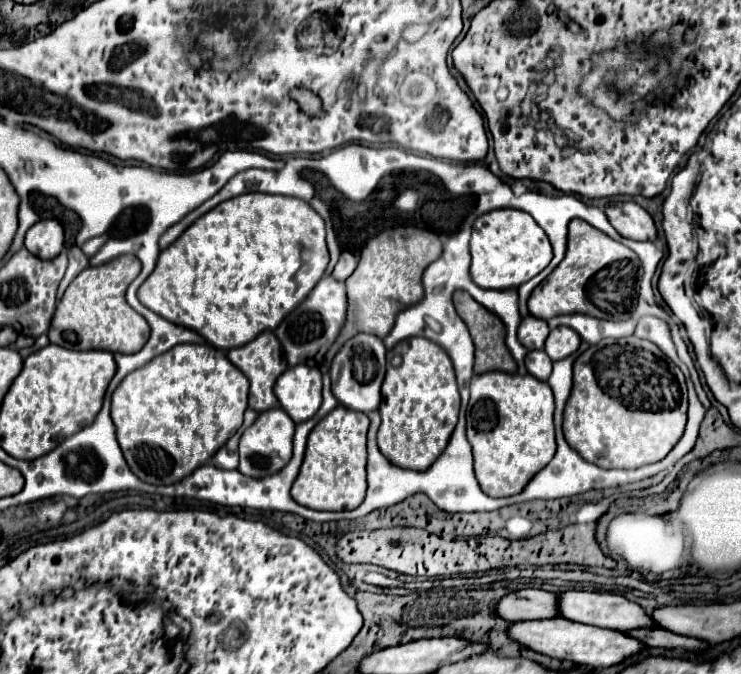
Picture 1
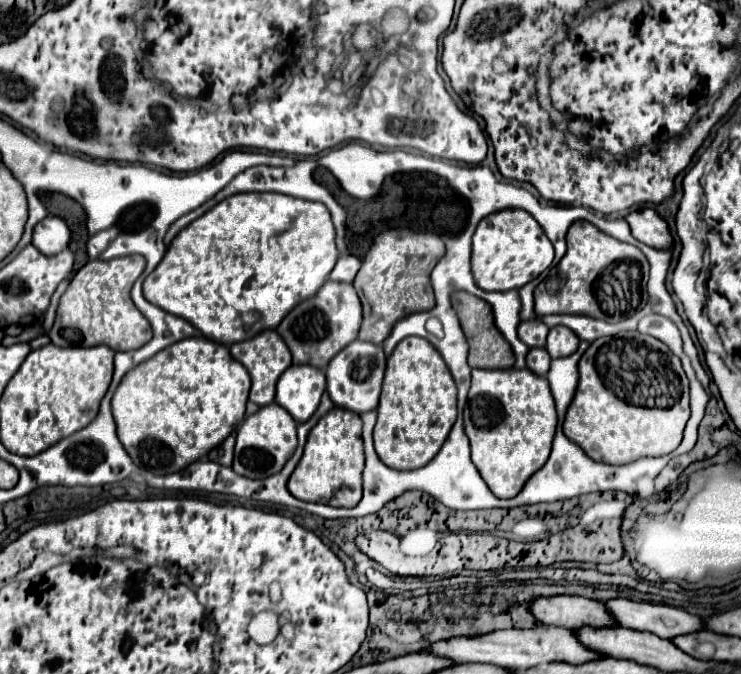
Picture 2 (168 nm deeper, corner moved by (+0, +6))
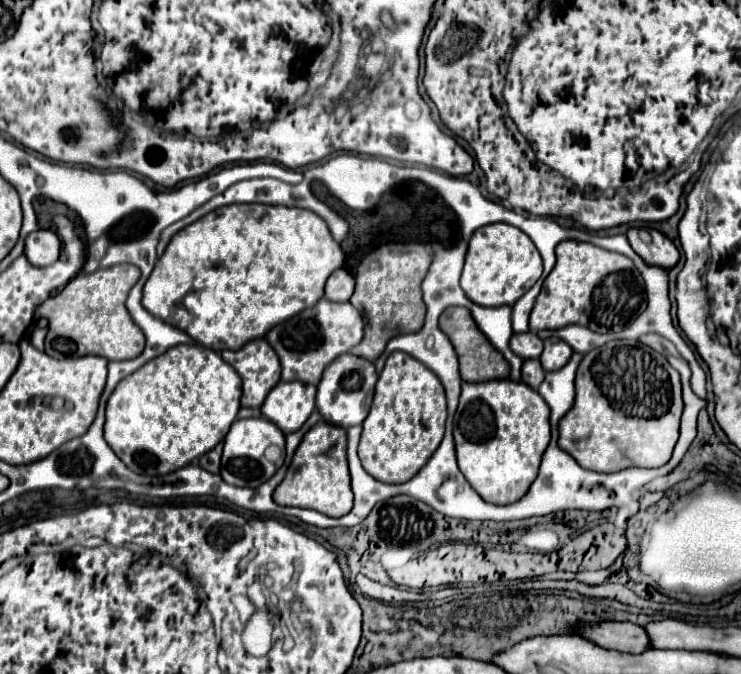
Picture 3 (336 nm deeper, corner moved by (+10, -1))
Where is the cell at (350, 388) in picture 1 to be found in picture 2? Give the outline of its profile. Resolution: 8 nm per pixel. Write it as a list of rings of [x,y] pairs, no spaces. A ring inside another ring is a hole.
[[[355,340],[349,346],[345,346],[327,366],[325,376],[327,376],[327,392],[333,400],[335,406],[353,410],[357,414],[369,412],[377,408],[379,402],[379,392],[381,392],[381,382],[383,382],[383,372],[385,372],[385,352],[379,344],[373,342],[361,342]]]

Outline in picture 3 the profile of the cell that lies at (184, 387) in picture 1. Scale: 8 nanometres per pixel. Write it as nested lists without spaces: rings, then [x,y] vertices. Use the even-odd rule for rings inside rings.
[[[177,345],[127,375],[107,401],[105,441],[135,473],[165,475],[221,443],[237,417],[241,377],[203,345]]]

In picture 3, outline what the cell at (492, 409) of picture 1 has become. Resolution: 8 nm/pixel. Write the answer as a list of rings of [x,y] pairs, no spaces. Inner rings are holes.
[[[511,379],[463,383],[453,435],[465,479],[487,503],[509,505],[529,491],[539,473],[541,457],[551,439],[549,405],[535,389]]]

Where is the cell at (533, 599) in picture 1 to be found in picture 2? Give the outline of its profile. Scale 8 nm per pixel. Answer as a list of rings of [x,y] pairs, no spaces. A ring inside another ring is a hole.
[[[537,596],[531,600],[529,610],[545,626],[561,626],[567,630],[575,630],[585,624],[595,628],[615,626],[615,620],[605,610],[603,602],[583,596]]]

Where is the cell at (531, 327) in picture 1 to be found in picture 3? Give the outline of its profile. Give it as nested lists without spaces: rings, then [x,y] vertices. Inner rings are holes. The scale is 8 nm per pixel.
[[[515,333],[511,337],[511,349],[521,359],[537,359],[543,351],[543,341],[535,333]]]

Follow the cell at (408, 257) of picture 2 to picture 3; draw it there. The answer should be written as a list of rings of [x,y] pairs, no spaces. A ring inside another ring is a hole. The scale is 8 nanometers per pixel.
[[[389,243],[363,257],[357,269],[357,285],[351,303],[363,313],[365,337],[351,351],[353,355],[375,361],[391,337],[399,333],[417,333],[423,327],[425,303],[421,299],[421,281],[431,261],[433,249],[423,243]]]

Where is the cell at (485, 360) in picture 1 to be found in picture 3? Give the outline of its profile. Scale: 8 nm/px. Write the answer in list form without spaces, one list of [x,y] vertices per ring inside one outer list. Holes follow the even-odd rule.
[[[449,307],[441,313],[439,317],[439,329],[449,337],[449,341],[455,347],[455,353],[459,357],[459,369],[461,369],[461,379],[467,383],[477,383],[477,381],[489,381],[489,379],[505,379],[509,377],[509,363],[505,357],[487,341],[487,337],[479,331],[475,325],[469,309],[465,307]]]

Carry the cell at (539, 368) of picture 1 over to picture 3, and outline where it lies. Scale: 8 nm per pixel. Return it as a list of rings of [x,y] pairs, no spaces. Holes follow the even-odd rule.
[[[529,359],[529,361],[525,361],[521,371],[523,371],[523,381],[525,381],[529,387],[533,387],[533,389],[537,389],[537,387],[541,385],[541,381],[545,379],[545,371],[543,371],[539,359]]]

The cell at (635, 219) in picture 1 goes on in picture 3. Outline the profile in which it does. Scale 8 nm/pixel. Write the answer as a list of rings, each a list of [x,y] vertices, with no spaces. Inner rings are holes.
[[[629,229],[627,237],[629,237],[629,243],[631,243],[633,251],[639,257],[643,257],[643,261],[647,265],[657,265],[657,267],[663,267],[663,269],[675,267],[677,261],[679,261],[679,251],[671,243],[671,239],[665,237],[663,233],[655,231],[655,229],[649,229],[649,235],[651,235],[651,243],[647,245],[641,239],[641,231],[639,229]]]

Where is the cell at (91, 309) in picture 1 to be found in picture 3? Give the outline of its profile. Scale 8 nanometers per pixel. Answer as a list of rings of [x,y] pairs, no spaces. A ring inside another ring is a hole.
[[[125,263],[109,269],[99,269],[91,275],[79,273],[77,277],[73,277],[61,293],[49,297],[37,307],[39,317],[49,319],[45,353],[55,359],[101,355],[109,361],[123,361],[141,355],[141,351],[145,349],[145,335],[133,323],[125,307],[125,299],[137,279],[137,267]]]

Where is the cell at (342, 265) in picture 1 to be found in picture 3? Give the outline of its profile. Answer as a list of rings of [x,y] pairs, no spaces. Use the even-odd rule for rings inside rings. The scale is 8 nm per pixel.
[[[337,269],[331,273],[325,285],[325,297],[335,301],[335,303],[345,303],[351,299],[355,291],[355,281],[345,269]]]

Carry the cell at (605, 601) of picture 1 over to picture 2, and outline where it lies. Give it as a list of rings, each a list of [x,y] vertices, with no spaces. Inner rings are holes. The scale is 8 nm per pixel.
[[[611,598],[605,602],[607,612],[619,626],[631,630],[647,630],[665,640],[681,634],[691,634],[703,630],[703,620],[681,608],[649,602],[633,602],[627,598]]]

